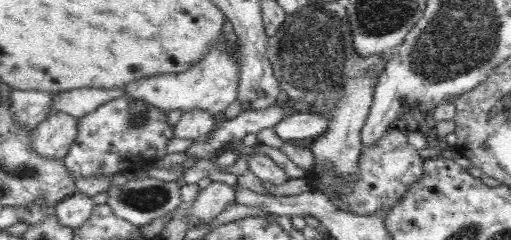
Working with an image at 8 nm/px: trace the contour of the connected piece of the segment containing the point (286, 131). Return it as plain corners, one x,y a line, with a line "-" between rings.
294,113
282,117
275,125
283,140
295,141
325,139
330,128
331,116
324,113

